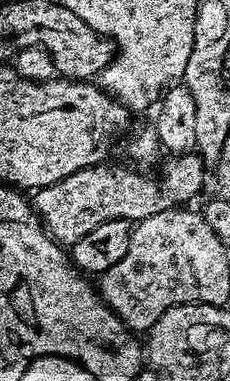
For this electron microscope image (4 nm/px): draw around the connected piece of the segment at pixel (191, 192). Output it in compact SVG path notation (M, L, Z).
M196 152L174 154L163 167L159 177L134 173L125 167L109 167L100 163L90 165L47 188L34 192L31 202L44 229L64 247L75 245L81 235L89 234L101 223L130 221L138 223L149 215L178 208L197 196L205 183L206 162Z

